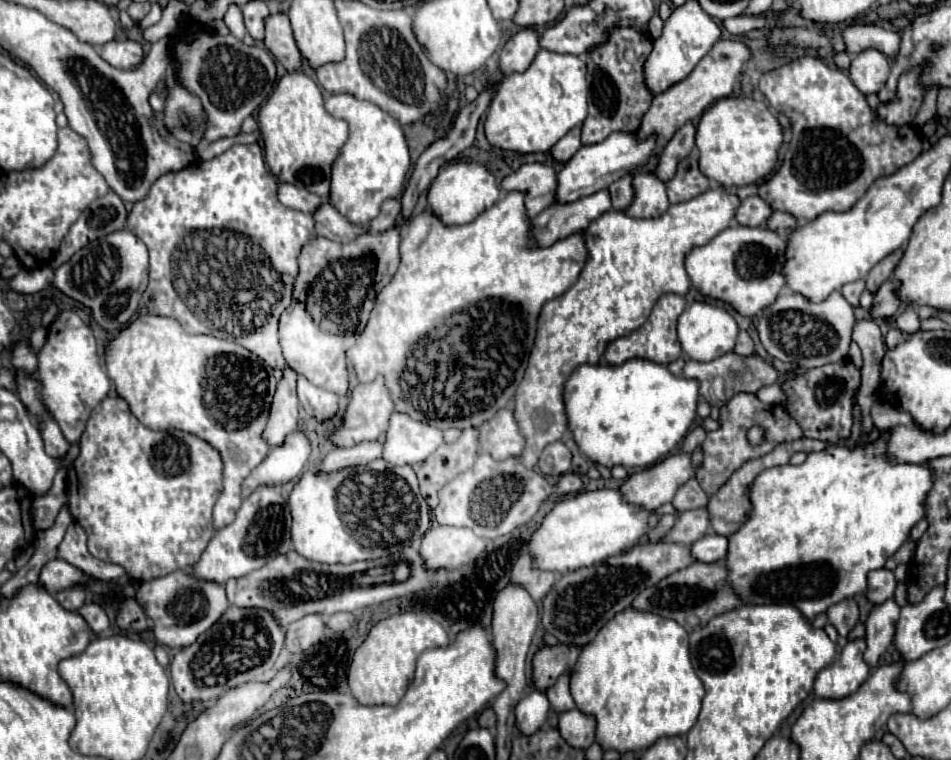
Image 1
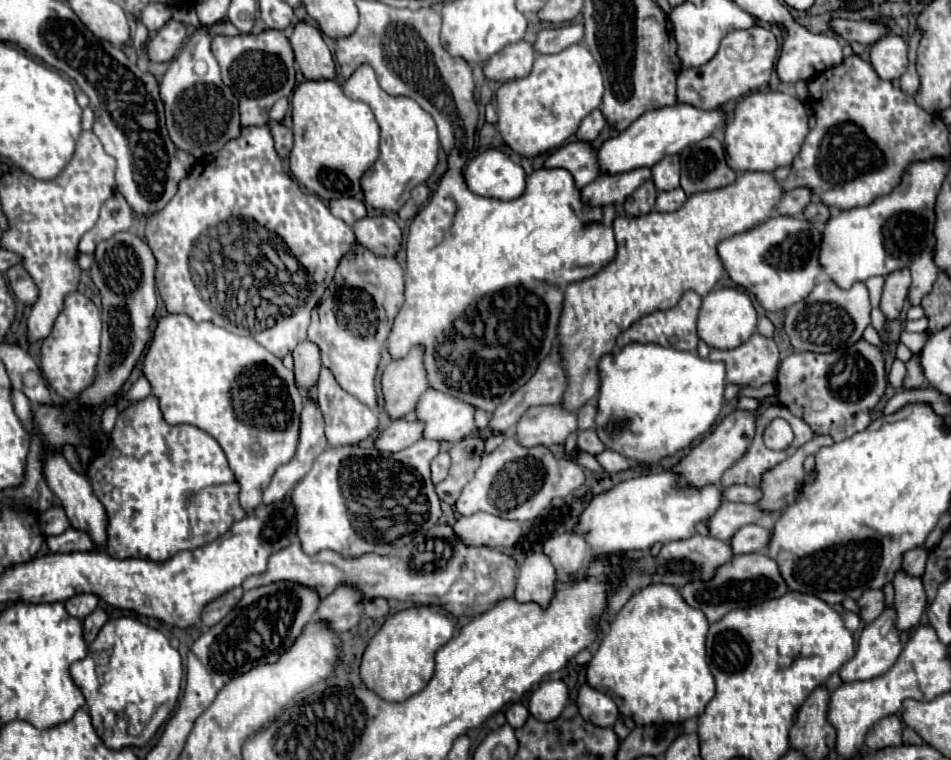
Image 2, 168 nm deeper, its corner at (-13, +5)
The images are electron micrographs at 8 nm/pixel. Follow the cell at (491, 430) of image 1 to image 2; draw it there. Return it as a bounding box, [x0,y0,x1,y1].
[517,405,577,447]

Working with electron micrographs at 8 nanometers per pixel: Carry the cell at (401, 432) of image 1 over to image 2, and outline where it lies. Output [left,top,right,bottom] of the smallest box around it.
[417,387,475,443]

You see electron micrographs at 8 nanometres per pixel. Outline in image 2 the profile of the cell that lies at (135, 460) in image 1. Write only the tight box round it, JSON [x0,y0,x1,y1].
[85,395,247,561]

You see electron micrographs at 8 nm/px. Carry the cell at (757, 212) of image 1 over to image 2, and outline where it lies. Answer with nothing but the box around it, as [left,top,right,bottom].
[777,187,813,217]

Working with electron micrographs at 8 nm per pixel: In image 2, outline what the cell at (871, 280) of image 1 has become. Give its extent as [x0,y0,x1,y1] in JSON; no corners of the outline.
[879,269,911,321]

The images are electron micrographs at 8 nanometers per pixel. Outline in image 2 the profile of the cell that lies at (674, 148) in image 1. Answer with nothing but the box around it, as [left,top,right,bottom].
[651,155,679,191]

